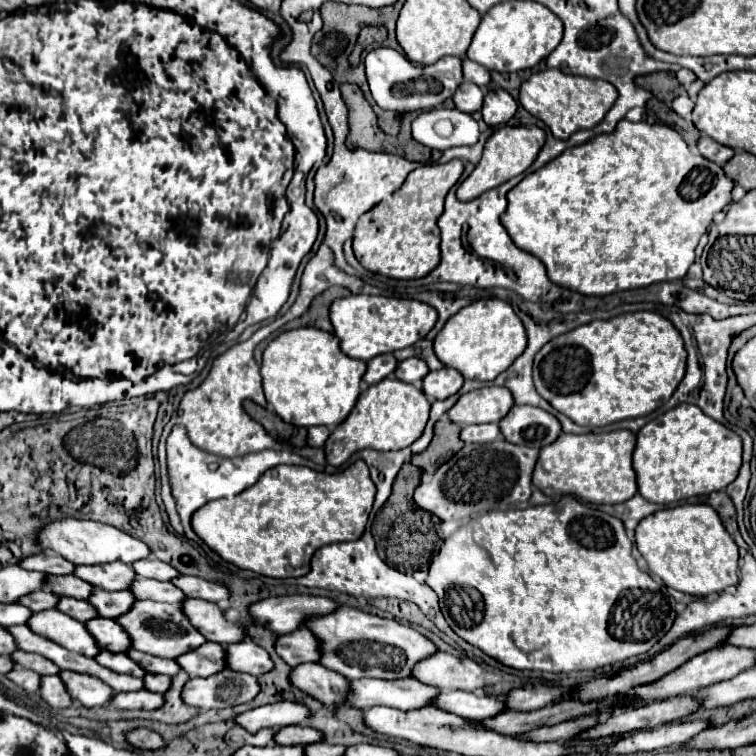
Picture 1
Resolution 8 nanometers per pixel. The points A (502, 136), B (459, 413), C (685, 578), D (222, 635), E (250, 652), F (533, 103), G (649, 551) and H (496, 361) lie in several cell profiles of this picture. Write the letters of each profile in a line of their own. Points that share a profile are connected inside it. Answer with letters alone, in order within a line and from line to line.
A
B
C G
D
E
F
H

